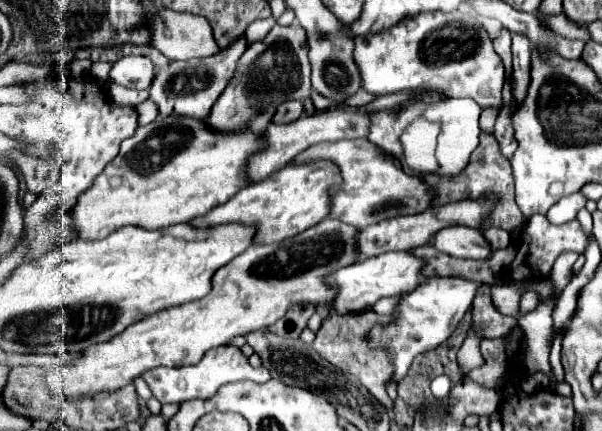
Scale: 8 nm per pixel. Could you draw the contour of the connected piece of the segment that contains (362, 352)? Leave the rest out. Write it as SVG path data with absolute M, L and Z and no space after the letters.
M362 311L362 313L346 313L346 315L338 315L338 313L330 313L324 321L322 327L316 333L314 339L314 349L320 353L322 359L330 361L332 365L340 367L346 373L352 373L358 377L358 381L384 405L384 407L392 407L392 399L386 395L384 385L390 381L392 375L392 365L388 365L388 361L384 361L384 353L372 353L372 349L368 349L368 345L364 345L364 331L368 331L372 325L380 323L380 321L388 321L388 317L380 317L374 311Z

